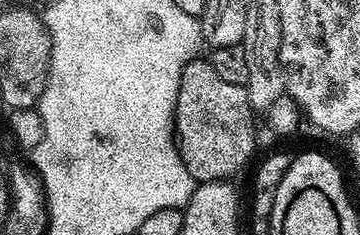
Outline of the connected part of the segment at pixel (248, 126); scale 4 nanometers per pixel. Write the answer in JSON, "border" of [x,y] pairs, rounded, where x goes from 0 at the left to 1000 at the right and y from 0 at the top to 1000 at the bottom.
{"border":[[[575,251],[522,260],[508,285],[508,319],[497,336],[492,451],[481,477],[486,519],[486,596],[503,643],[503,672],[533,745],[539,774],[625,770],[644,736],[658,736],[703,668],[714,634],[714,549],[703,536],[708,468],[692,434],[678,362],[631,353],[631,336],[608,323],[608,302]]]}

